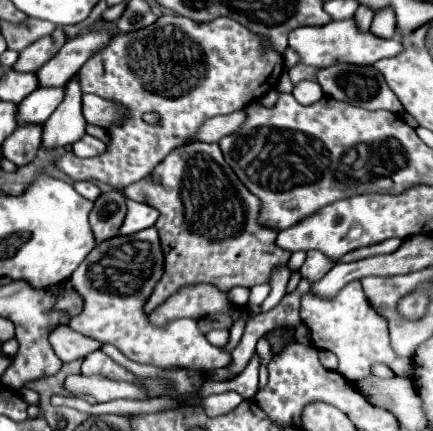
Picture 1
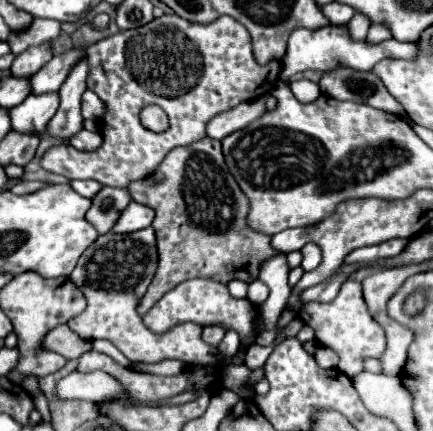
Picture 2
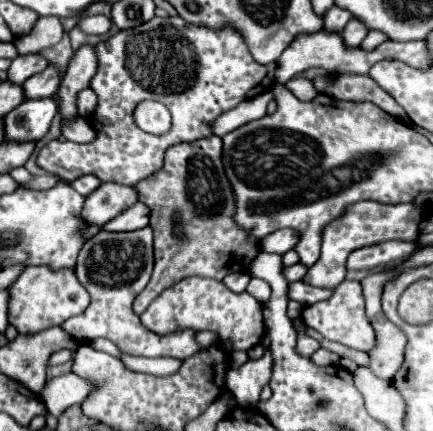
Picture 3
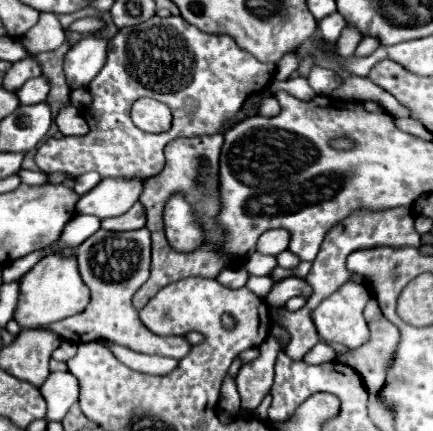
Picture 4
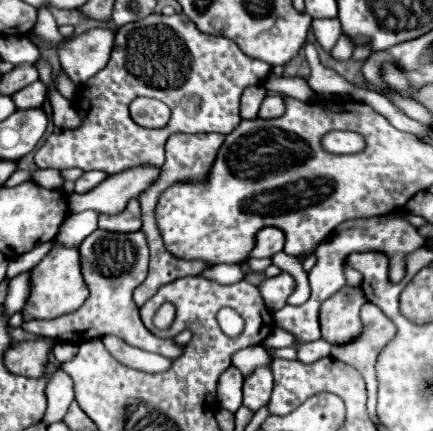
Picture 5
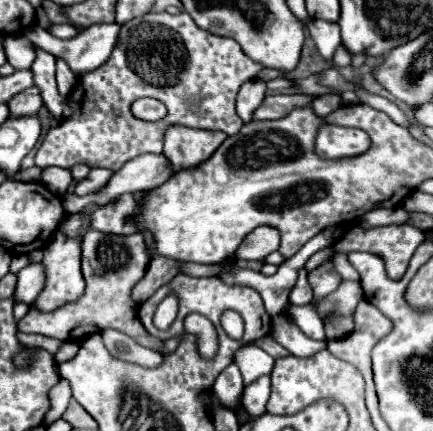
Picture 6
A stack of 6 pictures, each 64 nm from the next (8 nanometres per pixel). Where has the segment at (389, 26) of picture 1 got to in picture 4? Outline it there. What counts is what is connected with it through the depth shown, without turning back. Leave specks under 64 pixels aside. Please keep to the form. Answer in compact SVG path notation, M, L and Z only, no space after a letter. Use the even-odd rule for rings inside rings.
M366 36L366 38L362 38L362 42L358 44L358 48L356 48L356 56L368 56L370 52L374 52L376 48L380 46L380 40L376 40L374 36Z

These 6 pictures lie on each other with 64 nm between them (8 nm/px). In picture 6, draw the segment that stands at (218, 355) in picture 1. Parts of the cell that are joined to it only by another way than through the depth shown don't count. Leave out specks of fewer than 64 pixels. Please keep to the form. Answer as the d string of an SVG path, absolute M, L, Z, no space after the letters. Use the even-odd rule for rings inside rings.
M88 230L82 238L82 274L86 280L84 296L78 302L66 304L50 314L42 314L40 310L30 308L30 312L18 322L18 330L52 336L62 342L78 342L112 328L134 338L144 348L162 352L162 340L146 332L146 328L140 324L136 302L130 298L132 288L146 274L148 262L150 258L142 234L136 232L130 236L116 236Z

